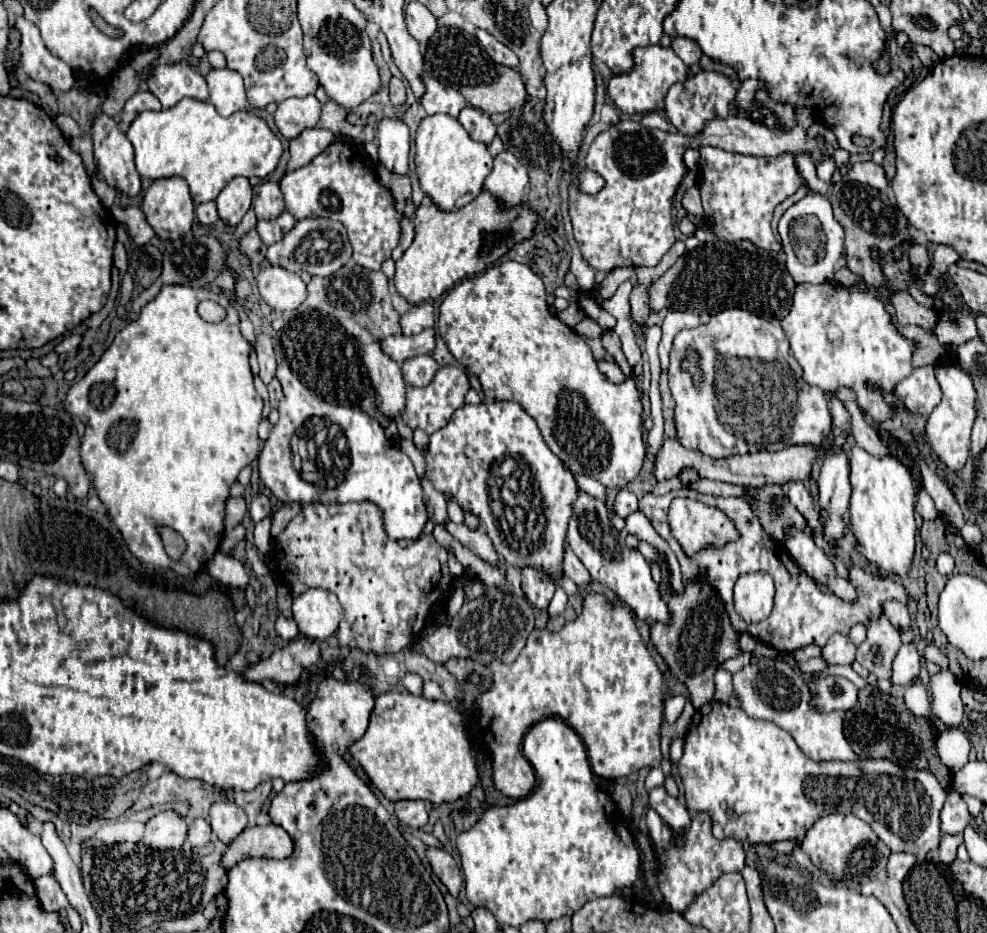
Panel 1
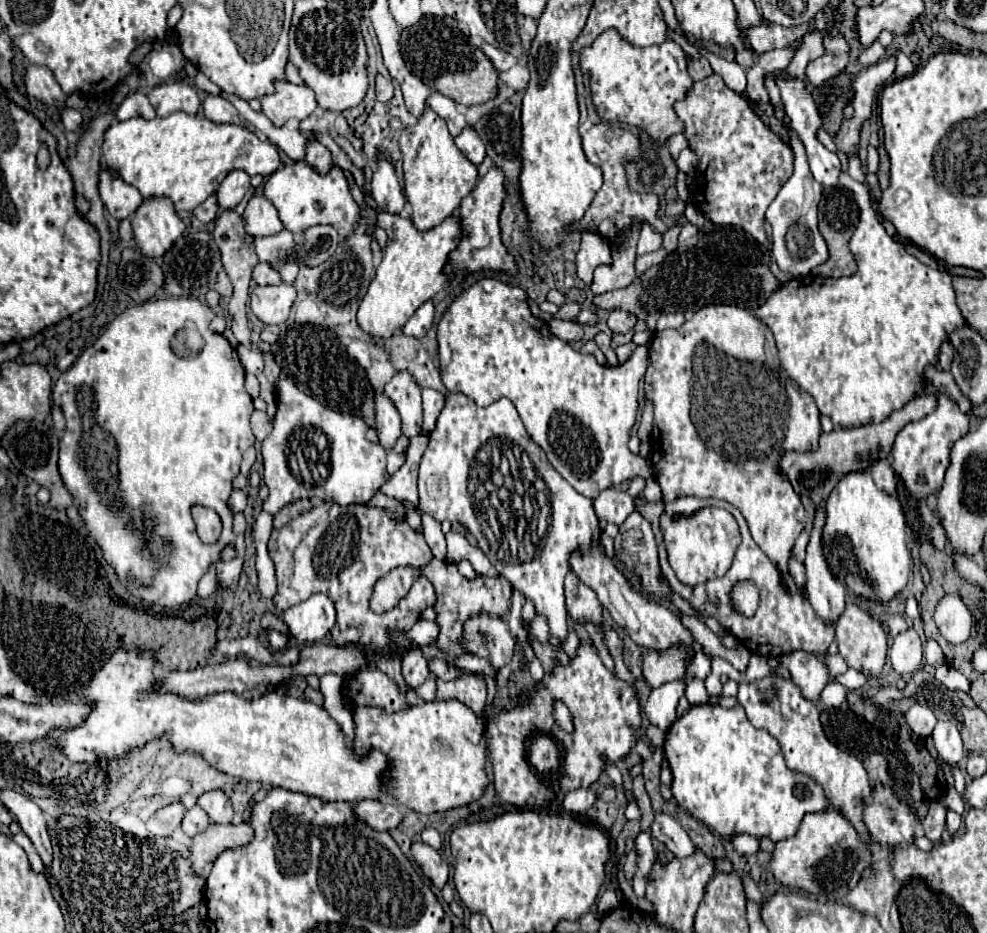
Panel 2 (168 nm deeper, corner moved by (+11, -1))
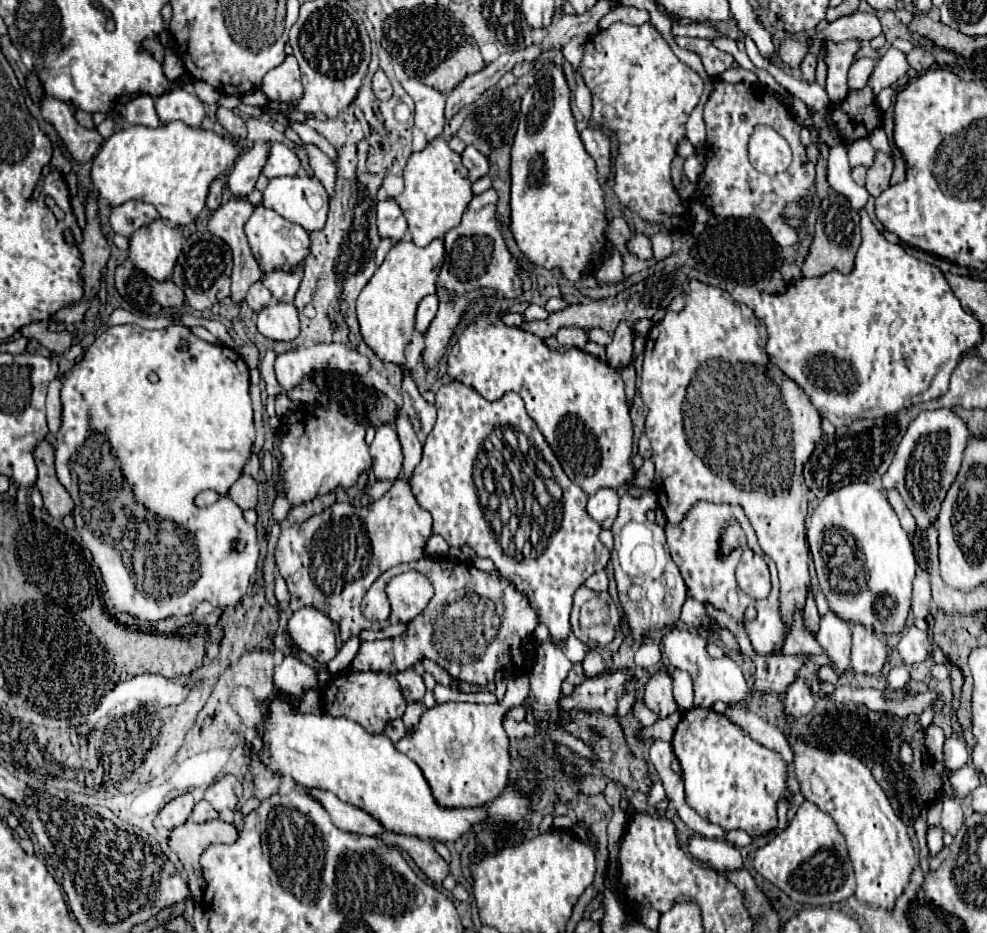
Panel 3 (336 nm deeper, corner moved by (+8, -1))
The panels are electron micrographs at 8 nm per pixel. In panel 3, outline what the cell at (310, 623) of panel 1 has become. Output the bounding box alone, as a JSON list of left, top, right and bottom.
[289,607,337,663]

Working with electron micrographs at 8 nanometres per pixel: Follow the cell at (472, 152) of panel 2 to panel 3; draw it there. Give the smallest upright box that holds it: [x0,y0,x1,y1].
[463,145,489,183]

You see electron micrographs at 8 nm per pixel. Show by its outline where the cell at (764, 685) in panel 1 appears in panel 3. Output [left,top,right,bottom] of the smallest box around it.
[787,735,917,911]

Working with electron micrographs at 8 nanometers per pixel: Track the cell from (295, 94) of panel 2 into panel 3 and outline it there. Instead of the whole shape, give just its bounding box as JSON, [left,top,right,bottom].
[261,55,303,105]

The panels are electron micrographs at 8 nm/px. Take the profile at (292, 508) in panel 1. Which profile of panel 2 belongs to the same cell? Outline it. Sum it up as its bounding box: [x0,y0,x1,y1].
[273,499,313,529]

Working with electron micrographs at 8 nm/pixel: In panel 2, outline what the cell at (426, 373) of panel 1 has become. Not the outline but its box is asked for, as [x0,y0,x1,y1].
[384,371,422,437]

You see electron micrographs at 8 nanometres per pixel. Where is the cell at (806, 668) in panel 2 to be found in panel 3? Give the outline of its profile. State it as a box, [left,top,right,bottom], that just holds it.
[783,679,815,721]

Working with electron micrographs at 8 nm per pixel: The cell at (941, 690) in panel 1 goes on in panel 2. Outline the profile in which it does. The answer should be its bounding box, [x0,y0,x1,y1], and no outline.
[932,721,966,765]

